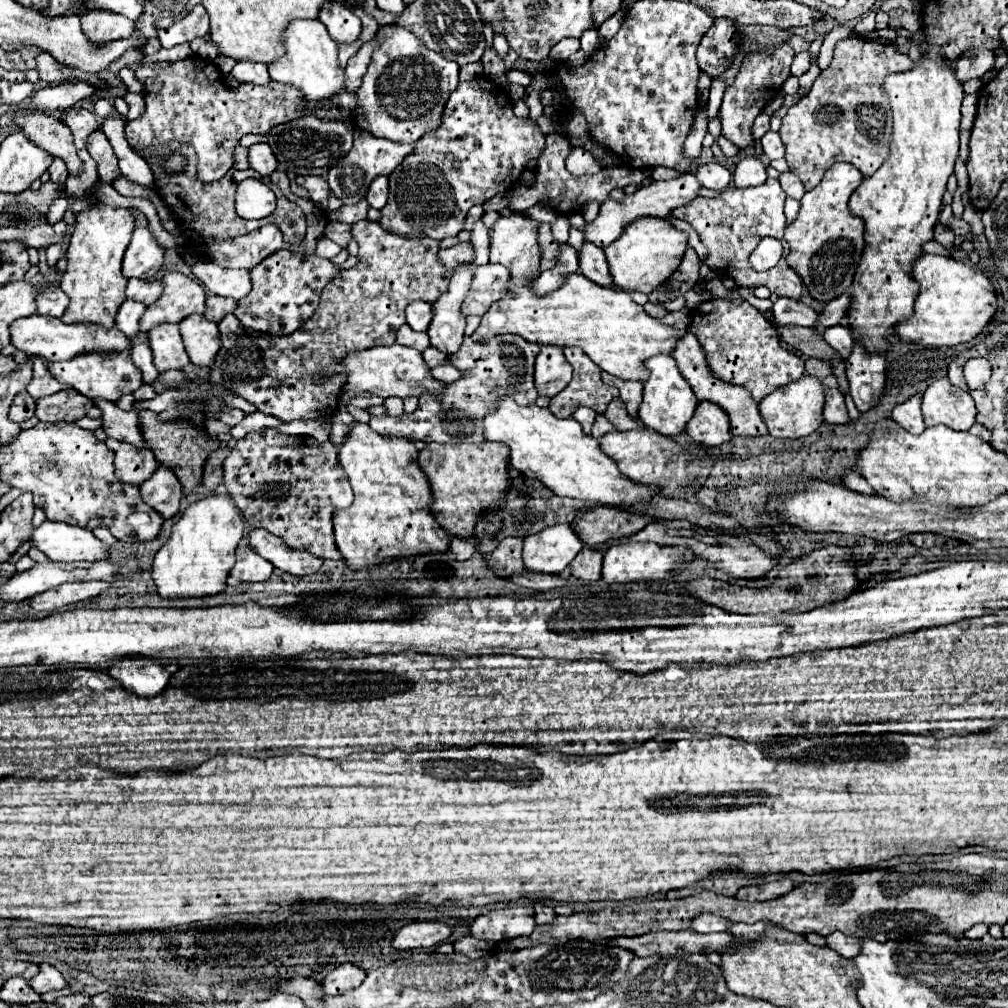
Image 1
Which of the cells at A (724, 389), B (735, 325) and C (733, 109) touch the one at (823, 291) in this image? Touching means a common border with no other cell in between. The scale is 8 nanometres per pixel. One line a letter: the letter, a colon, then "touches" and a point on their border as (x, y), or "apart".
A: apart
B: apart
C: apart

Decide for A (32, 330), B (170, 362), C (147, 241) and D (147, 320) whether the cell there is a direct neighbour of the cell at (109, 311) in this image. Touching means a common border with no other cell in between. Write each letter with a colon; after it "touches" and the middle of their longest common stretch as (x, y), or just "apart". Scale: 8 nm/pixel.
A: touches (86, 322)
B: apart
C: touches (123, 255)
D: apart

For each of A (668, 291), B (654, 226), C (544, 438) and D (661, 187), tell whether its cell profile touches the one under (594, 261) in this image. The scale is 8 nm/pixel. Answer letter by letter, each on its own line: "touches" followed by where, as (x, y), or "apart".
A: apart
B: touches (608, 267)
C: apart
D: touches (594, 244)

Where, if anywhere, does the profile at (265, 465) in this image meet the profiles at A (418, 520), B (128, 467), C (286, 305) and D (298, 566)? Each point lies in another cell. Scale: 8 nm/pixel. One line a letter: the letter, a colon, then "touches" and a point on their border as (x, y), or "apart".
A: touches (344, 508)
B: apart
C: apart
D: touches (286, 542)

